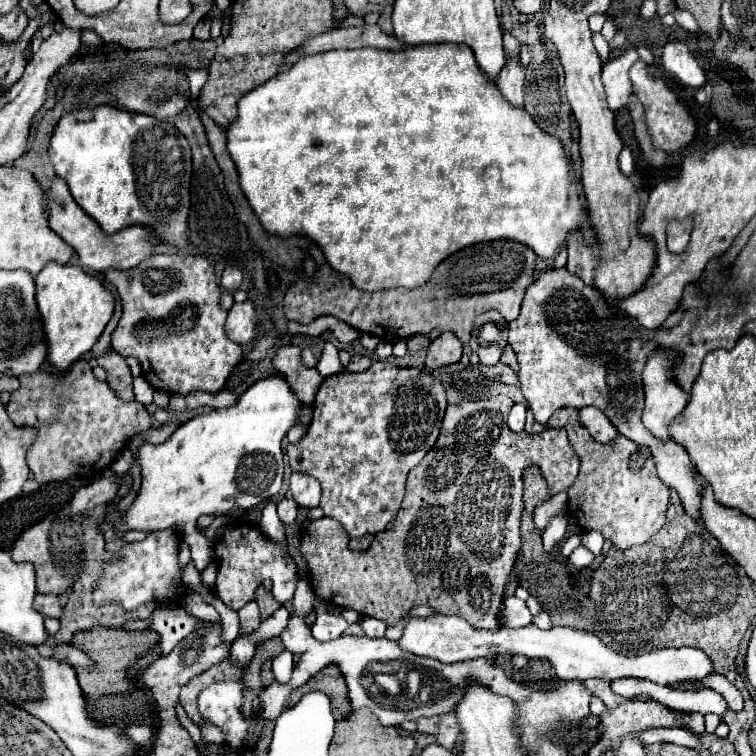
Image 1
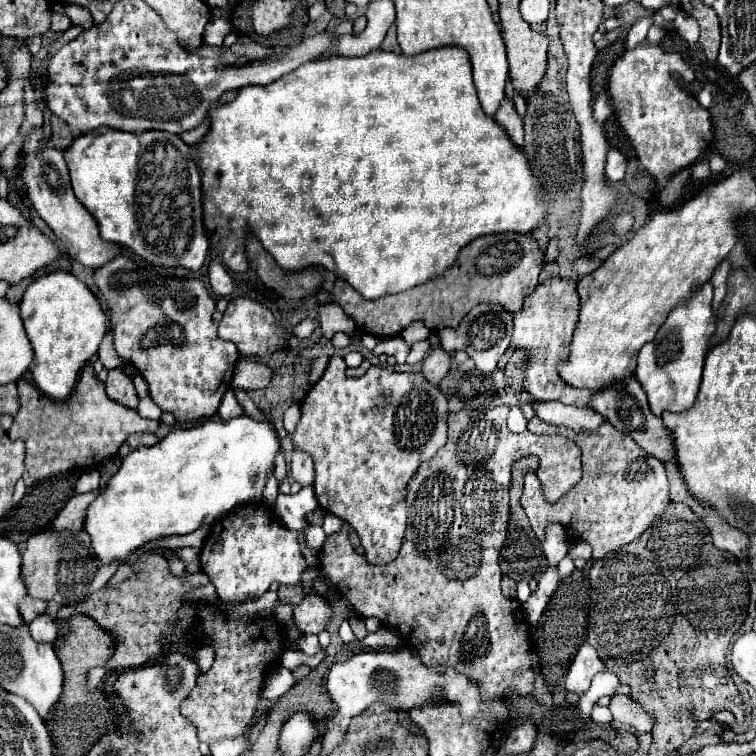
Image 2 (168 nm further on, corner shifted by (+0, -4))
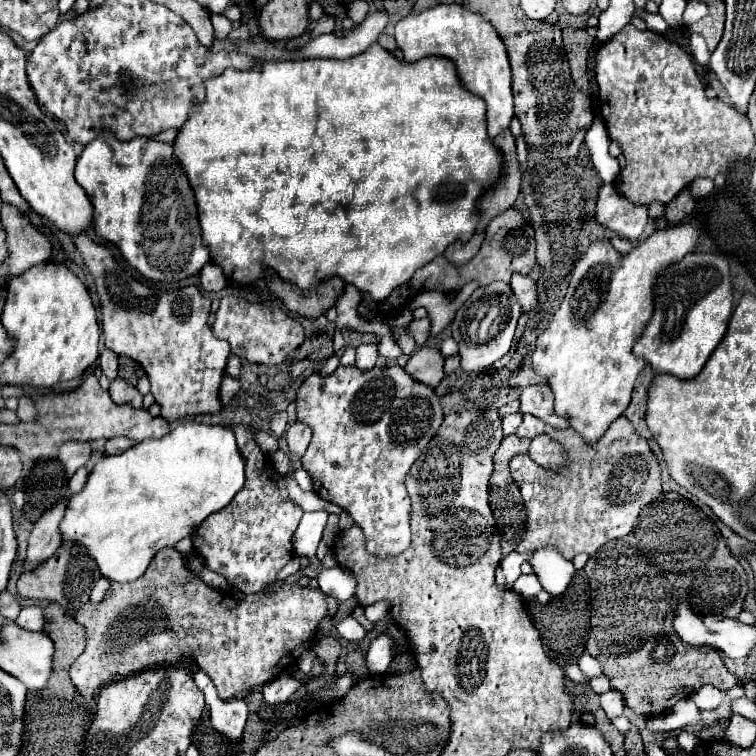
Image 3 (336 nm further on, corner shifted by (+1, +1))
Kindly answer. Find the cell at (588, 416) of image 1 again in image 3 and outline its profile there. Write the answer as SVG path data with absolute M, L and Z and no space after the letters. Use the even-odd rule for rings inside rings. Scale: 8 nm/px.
M547 384L527 386L521 392L521 414L533 414L553 428L569 428L569 420L553 412L553 390Z

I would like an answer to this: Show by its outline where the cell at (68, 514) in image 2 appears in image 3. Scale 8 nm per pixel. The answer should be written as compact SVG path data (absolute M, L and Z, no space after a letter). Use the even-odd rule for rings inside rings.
M61 500L55 508L47 510L33 524L33 530L31 530L31 536L29 536L29 548L27 548L25 566L33 568L33 566L45 562L61 546L63 540L61 540L59 524L61 524L61 520L65 516L65 508L67 508L67 500Z

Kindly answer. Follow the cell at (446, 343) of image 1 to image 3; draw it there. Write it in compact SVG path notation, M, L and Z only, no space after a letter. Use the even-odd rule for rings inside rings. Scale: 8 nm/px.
M419 348L413 352L411 360L407 362L405 368L415 380L435 388L443 380L443 356L437 348Z

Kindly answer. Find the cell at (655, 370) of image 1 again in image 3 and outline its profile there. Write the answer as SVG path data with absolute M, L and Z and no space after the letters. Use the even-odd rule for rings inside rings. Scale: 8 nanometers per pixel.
M703 252L687 254L681 262L669 266L657 280L655 314L645 326L645 332L639 338L639 342L633 346L633 354L637 358L643 358L653 368L653 374L671 374L681 380L691 380L701 372L707 358L721 342L731 316L731 306L733 306L733 288L731 288L727 258Z

